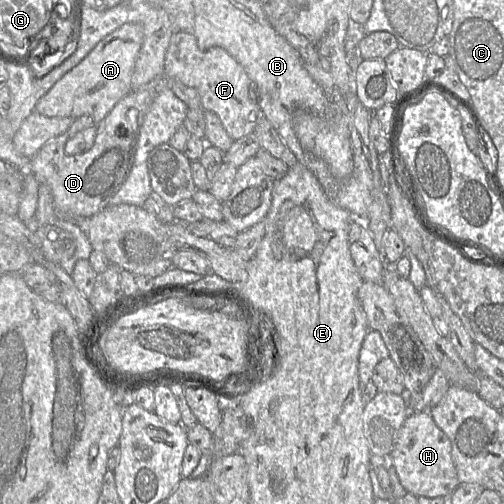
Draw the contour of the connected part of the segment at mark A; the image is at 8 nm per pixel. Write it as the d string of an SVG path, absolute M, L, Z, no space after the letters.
M136 23L123 24L117 30L115 30L114 32L106 36L103 40L101 40L78 65L76 65L74 68L68 71L63 77L61 77L52 86L52 88L38 101L35 107L35 111L47 117L67 117L72 119L76 119L83 115L90 115L94 120L94 125L91 129L91 133L89 133L88 135L90 136L90 138L92 138L93 136L93 140L94 140L96 135L96 128L95 128L96 124L102 121L108 115L108 113L113 109L113 107L116 105L117 102L119 102L124 96L126 96L128 93L132 91L132 75L135 67L135 62L139 54L139 51L141 49L142 43L143 43L142 27Z

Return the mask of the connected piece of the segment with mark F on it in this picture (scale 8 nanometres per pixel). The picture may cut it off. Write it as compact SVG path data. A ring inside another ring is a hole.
M173 33L165 56L164 77L177 79L188 87L196 88L202 109L216 113L234 141L253 132L263 117L257 92L241 64L221 47L202 50L190 33Z

